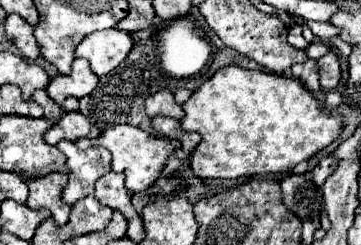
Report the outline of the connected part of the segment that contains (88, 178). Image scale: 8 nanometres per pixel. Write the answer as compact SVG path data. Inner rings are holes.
M60 141L58 149L66 155L68 163L68 187L64 187L62 201L68 205L74 205L78 199L84 199L94 193L94 183L110 171L112 155L108 149L102 147L90 147L86 151L80 151L70 141Z

